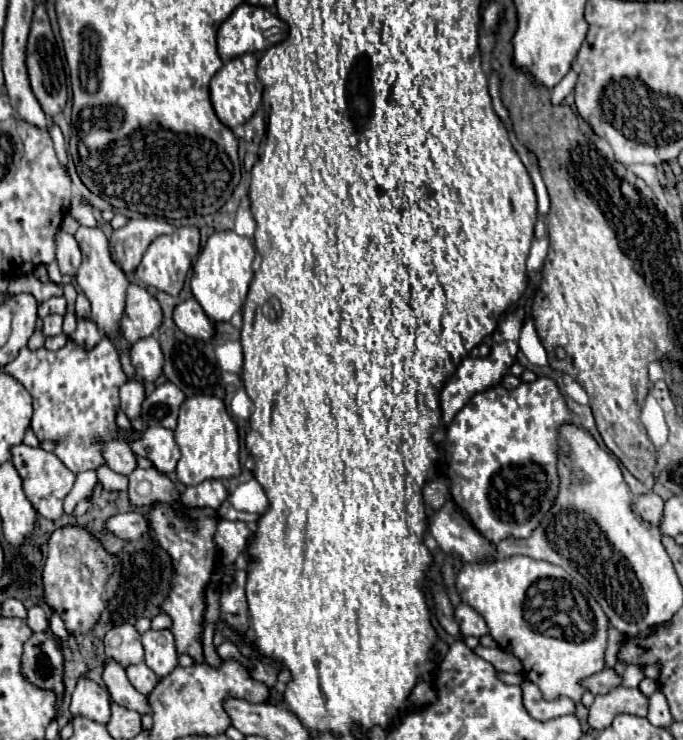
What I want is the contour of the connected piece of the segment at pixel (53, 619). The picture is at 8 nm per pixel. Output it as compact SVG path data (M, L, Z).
M52 612L50 618L48 618L48 624L50 624L50 630L62 640L62 644L68 646L68 636L70 636L70 634L68 634L68 630L64 628L64 620L62 620L56 612Z

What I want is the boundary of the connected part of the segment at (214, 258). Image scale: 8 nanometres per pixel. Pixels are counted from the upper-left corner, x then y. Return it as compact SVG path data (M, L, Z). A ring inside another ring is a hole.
M232 230L214 232L206 246L202 248L198 260L192 265L192 286L193 297L200 302L206 316L214 322L228 322L236 312L242 310L250 280L252 280L252 262L254 262L256 250L250 238L238 236Z

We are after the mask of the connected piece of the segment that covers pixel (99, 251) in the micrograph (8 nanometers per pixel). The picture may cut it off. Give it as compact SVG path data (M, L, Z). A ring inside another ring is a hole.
M80 226L74 236L76 236L76 242L80 244L80 250L82 250L82 266L76 274L78 286L82 288L86 298L90 300L92 320L98 326L98 330L108 338L116 338L120 334L120 318L124 314L124 298L126 298L128 278L114 264L110 250L108 250L108 240L100 228Z

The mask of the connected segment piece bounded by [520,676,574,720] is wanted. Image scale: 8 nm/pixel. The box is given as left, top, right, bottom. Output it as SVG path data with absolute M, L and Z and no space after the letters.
M522 680L520 684L522 688L522 702L524 702L524 708L530 712L532 718L536 720L552 720L556 716L562 716L562 714L568 714L572 712L574 714L574 702L566 696L560 696L556 700L544 700L538 686L530 680Z

